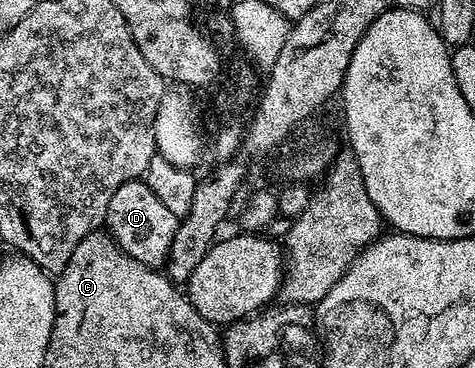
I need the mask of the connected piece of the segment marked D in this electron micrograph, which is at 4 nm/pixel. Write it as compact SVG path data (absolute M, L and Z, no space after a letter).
M143 181L118 187L107 205L105 228L107 227L106 234L110 242L128 260L147 269L159 269L155 267L161 266L162 263L164 266L168 262L176 226L177 217L165 209L155 191Z

